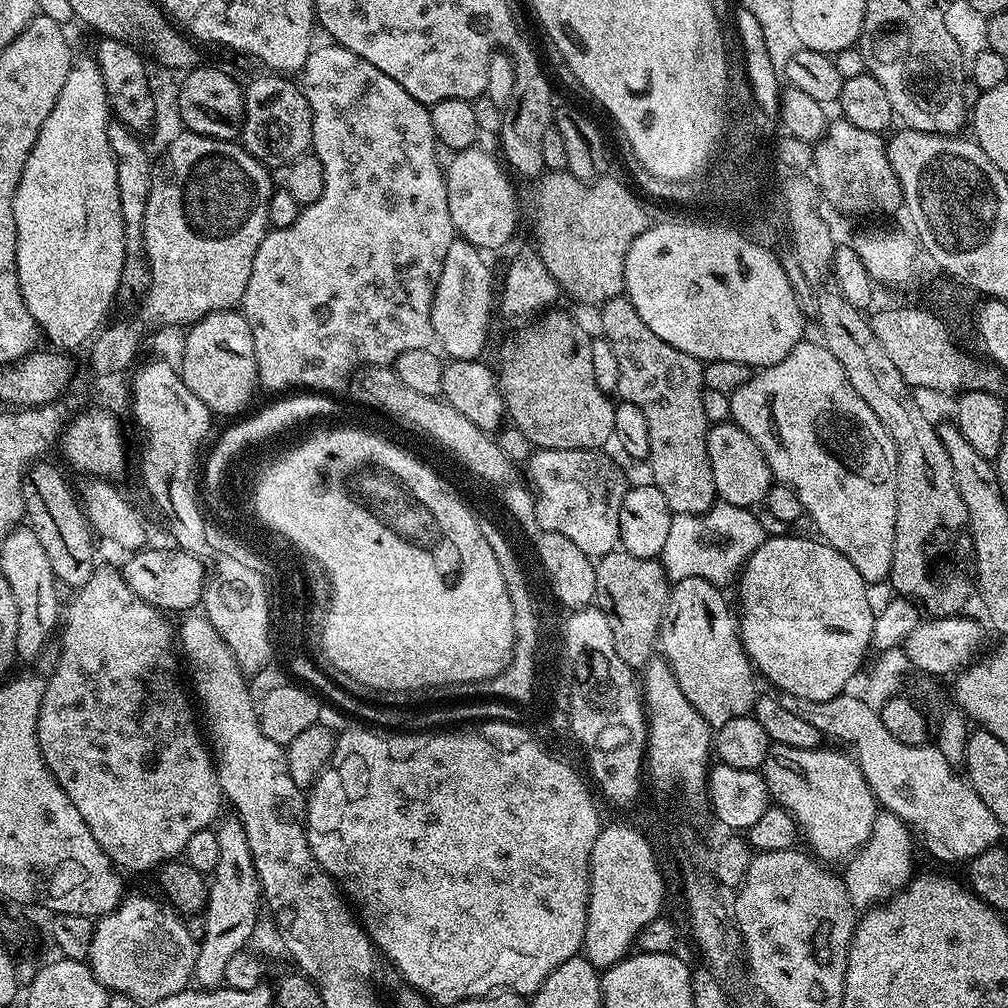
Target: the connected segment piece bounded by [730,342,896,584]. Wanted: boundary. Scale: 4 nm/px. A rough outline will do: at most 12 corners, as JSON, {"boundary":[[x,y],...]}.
{"boundary":[[823,343],[730,393],[768,396],[773,477],[869,584],[887,581],[896,447]]}

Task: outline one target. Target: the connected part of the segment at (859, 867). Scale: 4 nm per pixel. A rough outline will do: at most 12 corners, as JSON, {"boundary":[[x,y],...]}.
{"boundary":[[877,813],[842,874],[855,909],[896,895],[914,874],[913,833]]}

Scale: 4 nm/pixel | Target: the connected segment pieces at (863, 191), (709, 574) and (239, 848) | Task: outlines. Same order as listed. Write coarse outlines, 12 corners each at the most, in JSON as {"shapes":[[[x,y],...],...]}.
{"shapes":[[[843,118],[816,141],[825,202],[848,216],[899,209],[885,137]],[[751,509],[673,515],[669,581],[724,588],[765,539]],[[239,819],[219,825],[195,987],[224,984],[262,912]]]}

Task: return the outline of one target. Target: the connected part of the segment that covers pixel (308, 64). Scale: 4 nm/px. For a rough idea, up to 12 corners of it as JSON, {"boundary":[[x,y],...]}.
{"boundary":[[335,42],[326,186],[242,311],[272,394],[432,348],[458,236],[429,105]]}

